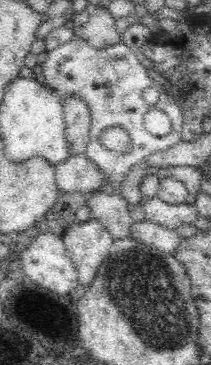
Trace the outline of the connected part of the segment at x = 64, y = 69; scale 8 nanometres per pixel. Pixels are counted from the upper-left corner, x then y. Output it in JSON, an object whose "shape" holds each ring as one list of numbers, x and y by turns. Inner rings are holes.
{"shape":[[75,37,69,43,64,43,48,52,43,63,42,73,48,87,58,91,63,97,75,95,81,97,90,108,91,126,89,129,89,142,85,156,94,162,105,177,104,193,108,195,120,194,118,185,124,181,126,173,141,162,148,160,156,153,167,151,170,147,182,141,183,117,180,106,168,96,167,91,148,75,147,69,135,57,135,49,118,43,108,48,94,48,86,41],[146,88,154,88,159,93,155,104,148,104,142,93],[156,108,166,113,171,121,170,133,163,136,152,135,144,128,144,115,150,109],[108,127,119,127,128,132,130,149,126,153,109,151,100,144,100,135]]}

